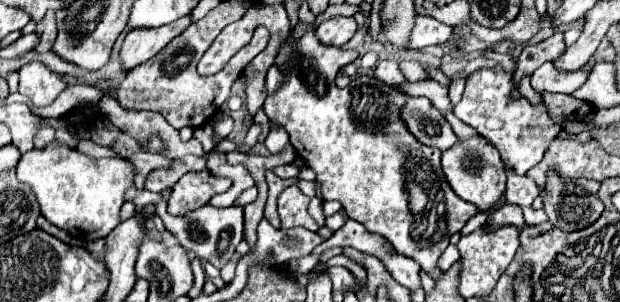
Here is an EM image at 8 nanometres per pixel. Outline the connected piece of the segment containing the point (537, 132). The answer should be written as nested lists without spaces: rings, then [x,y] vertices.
[[[501,65],[477,69],[467,77],[463,97],[455,105],[453,113],[463,123],[471,125],[479,135],[483,135],[493,147],[497,147],[507,169],[513,169],[517,175],[527,175],[527,171],[543,159],[551,141],[565,129],[565,123],[573,119],[571,117],[557,119],[555,115],[549,115],[543,103],[533,105],[525,97],[515,99],[513,89],[515,89],[513,71],[505,71]]]

